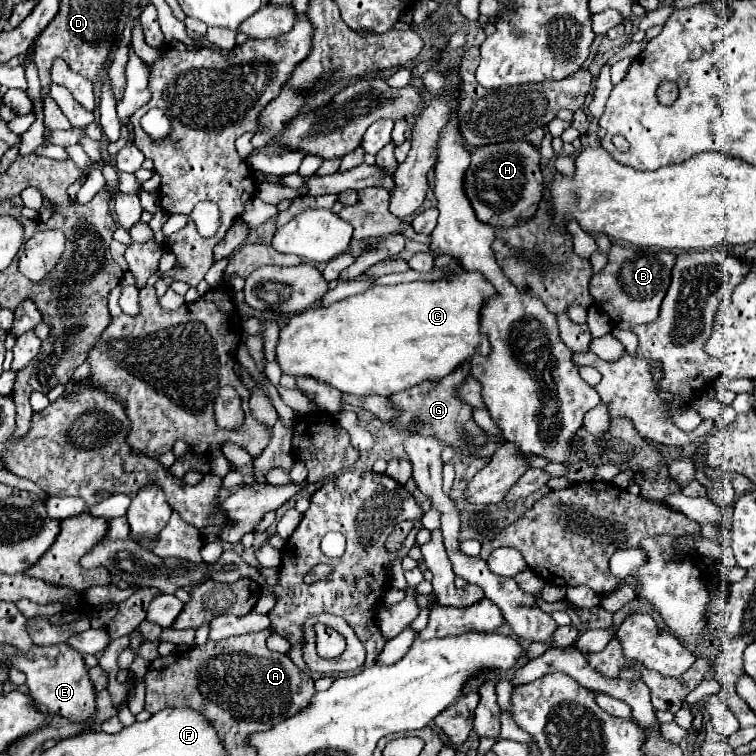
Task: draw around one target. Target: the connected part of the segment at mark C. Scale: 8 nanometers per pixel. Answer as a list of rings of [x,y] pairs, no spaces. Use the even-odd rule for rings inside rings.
[[[466,270],[436,282],[374,286],[364,294],[344,298],[328,308],[310,308],[292,316],[280,330],[280,344],[276,348],[278,364],[284,374],[314,376],[340,392],[356,396],[392,396],[426,380],[438,382],[458,366],[470,362],[474,354],[490,354],[490,342],[486,334],[480,332],[478,322],[482,302],[486,302],[490,294],[494,294],[490,282],[486,282],[482,274],[466,274]]]

